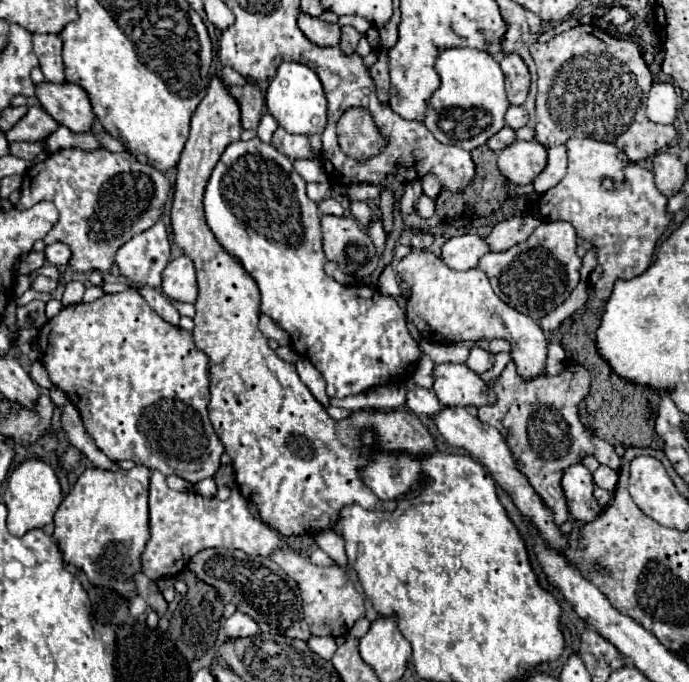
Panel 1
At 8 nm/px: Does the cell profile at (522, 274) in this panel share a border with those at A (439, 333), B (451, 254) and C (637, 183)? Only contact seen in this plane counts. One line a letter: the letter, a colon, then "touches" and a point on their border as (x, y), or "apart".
A: touches (515, 309)
B: touches (481, 257)
C: touches (565, 221)

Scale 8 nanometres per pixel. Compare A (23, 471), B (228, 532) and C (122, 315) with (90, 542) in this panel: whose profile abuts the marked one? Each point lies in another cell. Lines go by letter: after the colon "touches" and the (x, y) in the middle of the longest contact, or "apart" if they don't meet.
A: touches (57, 509)
B: touches (148, 521)
C: touches (144, 465)

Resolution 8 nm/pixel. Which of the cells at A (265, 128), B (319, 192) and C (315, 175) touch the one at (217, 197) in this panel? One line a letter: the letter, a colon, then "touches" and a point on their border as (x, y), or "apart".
A: touches (263, 141)
B: touches (309, 197)
C: touches (298, 173)

